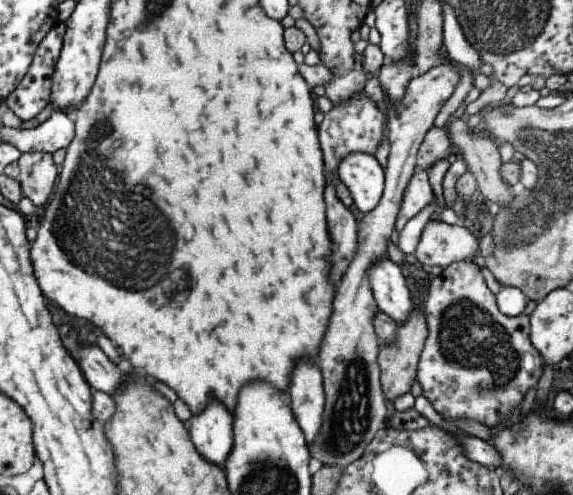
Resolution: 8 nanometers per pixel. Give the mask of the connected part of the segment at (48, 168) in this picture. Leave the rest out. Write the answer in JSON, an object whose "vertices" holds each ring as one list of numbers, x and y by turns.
{"vertices":[[24,152,17,162,23,195,36,207,44,205,55,191,60,166,52,160,52,154,42,152]]}

